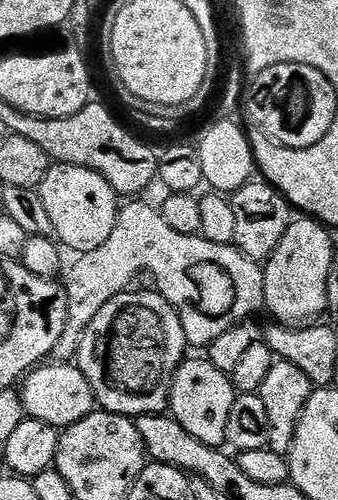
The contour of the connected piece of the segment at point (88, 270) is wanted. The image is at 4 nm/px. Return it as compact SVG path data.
M133 200L130 206L122 205L117 211L115 232L107 240L102 251L87 252L80 255L77 263L69 270L69 279L63 285L67 292L68 312L67 328L55 344L52 357L58 363L65 364L77 357L77 343L86 328L95 320L103 301L101 295L101 257L113 269L113 278L117 282L129 282L133 278L133 269L137 262L149 262L153 269L156 289L179 312L185 312L188 306L201 306L205 302L205 318L196 322L188 316L182 317L183 332L190 347L207 348L214 340L223 336L227 328L242 325L253 313L265 305L265 272L258 263L242 254L236 246L211 244L211 240L198 235L183 236L163 220L160 209L145 200Z

